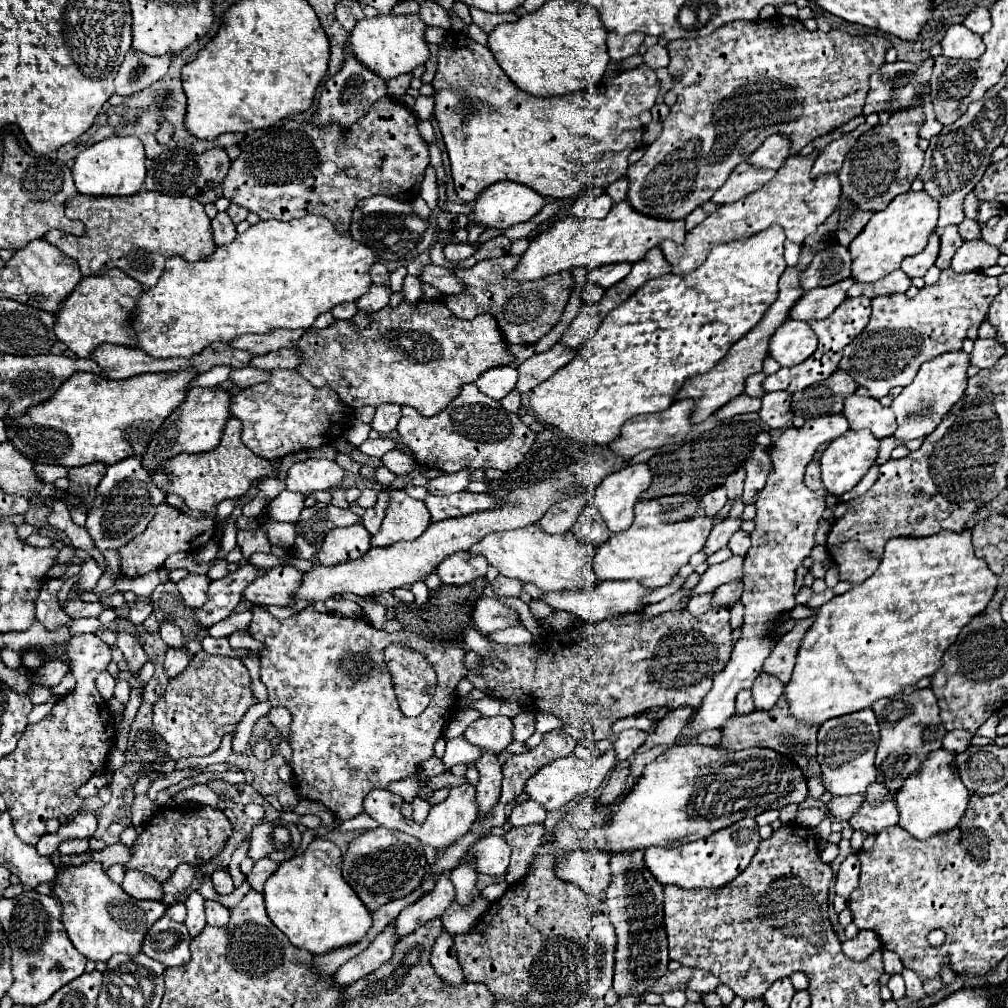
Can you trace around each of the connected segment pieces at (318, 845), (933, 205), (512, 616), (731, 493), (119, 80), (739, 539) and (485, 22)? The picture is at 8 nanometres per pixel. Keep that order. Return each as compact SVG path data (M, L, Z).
M313 840L305 852L281 862L277 872L265 882L265 906L271 922L297 948L313 954L357 944L373 924L371 912L357 898L341 876L341 850L327 840Z
M925 190L895 196L887 210L875 212L861 234L849 244L849 252L853 256L851 276L857 282L875 282L897 270L905 256L913 256L927 246L929 236L937 230L937 216L939 204Z
M479 598L475 608L473 608L473 614L471 614L471 624L477 626L483 634L491 634L495 630L503 630L507 626L513 626L517 624L517 614L509 608L505 608L499 600L495 598Z
M739 468L735 474L731 474L727 478L727 482L723 484L723 488L727 490L727 496L729 500L737 500L741 496L741 490L743 490L743 480L745 480L745 472L743 468Z
M129 50L115 76L115 92L121 96L131 96L139 90L145 90L161 76L165 76L169 66L171 66L171 54L149 56L145 52Z
M737 530L737 532L731 536L731 540L729 540L731 552L733 552L733 554L739 554L739 556L745 556L747 550L749 550L749 546L751 546L751 538L749 538L749 534L743 532L743 530Z
M471 8L471 18L487 34L501 22L517 20L517 16L513 12L509 12L509 14L491 14L491 12L485 12L485 10L479 10L479 8Z

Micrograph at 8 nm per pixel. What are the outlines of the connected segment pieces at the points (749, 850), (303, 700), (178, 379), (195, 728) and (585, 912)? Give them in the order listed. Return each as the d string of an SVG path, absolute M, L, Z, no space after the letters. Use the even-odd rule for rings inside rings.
M745 818L743 822L717 830L701 840L687 844L677 842L671 846L649 846L645 850L645 864L661 884L677 884L681 888L721 888L749 866L759 842L761 836L757 822Z
M253 606L253 620L249 624L249 634L263 642L267 648L261 650L261 682L269 690L269 702L273 706L285 706L291 716L289 744L293 750L291 770L293 770L293 790L295 796L323 802L339 822L345 822L363 812L363 798L373 788L387 788L395 780L413 776L423 760L433 756L433 744L443 732L445 722L457 710L457 682L465 678L465 648L461 640L451 640L441 634L419 634L409 630L399 630L387 634L373 628L363 618L347 618L337 612L317 612L313 606L297 612L287 620L273 618L265 608ZM399 636L413 636L413 648L425 652L429 664L437 674L435 696L429 706L415 718L407 718L395 696L393 674L389 672L383 650L391 642L401 642Z
M197 370L165 374L139 374L129 380L109 380L93 372L77 372L63 382L61 390L43 406L7 422L9 442L35 462L59 466L85 466L91 462L117 464L129 456L143 454L149 438L163 420L175 412L187 396Z
M201 650L179 676L169 680L163 700L153 706L153 726L167 742L167 754L171 758L207 756L219 748L225 732L233 734L237 730L243 714L253 704L255 698L251 692L251 680L243 660L211 656Z
M549 854L537 856L525 878L509 886L499 900L491 902L477 926L473 926L467 934L455 936L465 980L485 984L495 996L495 1004L527 1002L531 1006L569 1006L585 1000L587 996L603 998L613 982L617 934L607 914L601 912L601 906L601 898L589 896L577 884L557 878L553 872L553 858Z

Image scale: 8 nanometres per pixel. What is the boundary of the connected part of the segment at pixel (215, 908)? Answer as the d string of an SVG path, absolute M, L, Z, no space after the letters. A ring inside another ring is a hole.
M213 900L205 902L205 912L207 912L207 924L209 926L227 926L229 916L231 916L229 908L225 908L223 904L213 902Z

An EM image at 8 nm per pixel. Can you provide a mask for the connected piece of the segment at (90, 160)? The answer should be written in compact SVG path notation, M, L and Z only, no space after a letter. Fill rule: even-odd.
M111 136L105 138L75 158L73 164L73 178L75 186L85 196L131 196L143 190L145 182L145 152L143 144L135 136Z

